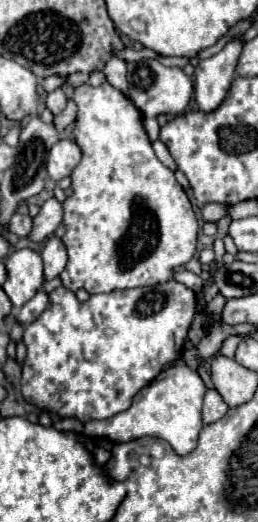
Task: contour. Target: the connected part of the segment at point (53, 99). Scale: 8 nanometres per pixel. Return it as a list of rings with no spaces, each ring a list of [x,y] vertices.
[[[55,88],[51,94],[47,94],[47,108],[53,114],[61,114],[65,110],[65,104],[67,104],[67,96],[63,88]]]

